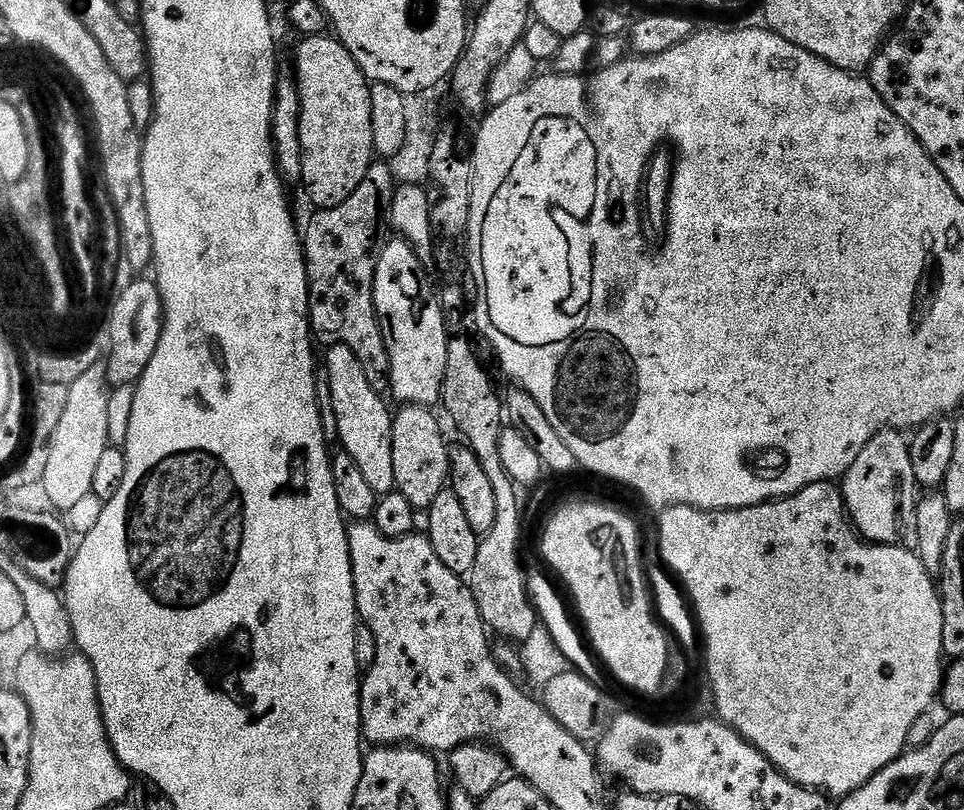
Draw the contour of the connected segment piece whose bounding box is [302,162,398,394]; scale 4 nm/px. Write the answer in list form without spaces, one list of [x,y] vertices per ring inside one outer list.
[[[374,162],[370,170],[366,170],[366,178],[358,182],[358,190],[354,190],[346,202],[313,211],[308,229],[302,232],[308,271],[308,322],[312,325],[312,335],[324,346],[350,346],[350,350],[354,350],[354,358],[362,362],[366,382],[370,382],[370,386],[381,394],[387,393],[390,388],[390,354],[386,350],[374,306],[374,274],[378,255],[376,235],[380,232],[380,204],[384,210],[391,209],[397,187],[389,165]]]

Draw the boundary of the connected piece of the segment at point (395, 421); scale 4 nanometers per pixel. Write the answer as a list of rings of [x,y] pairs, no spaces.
[[[410,404],[399,410],[392,418],[395,491],[402,493],[412,508],[426,510],[449,483],[450,444],[444,441],[431,407]]]

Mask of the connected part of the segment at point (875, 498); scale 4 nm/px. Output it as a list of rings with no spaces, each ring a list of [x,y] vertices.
[[[885,428],[876,432],[862,446],[862,454],[854,458],[854,466],[842,477],[842,491],[844,493],[844,507],[848,510],[848,519],[853,528],[860,533],[863,539],[870,544],[895,544],[901,543],[900,535],[904,527],[909,527],[910,521],[916,515],[916,502],[918,499],[918,485],[914,474],[914,462],[910,458],[910,444],[905,433],[894,428]]]

